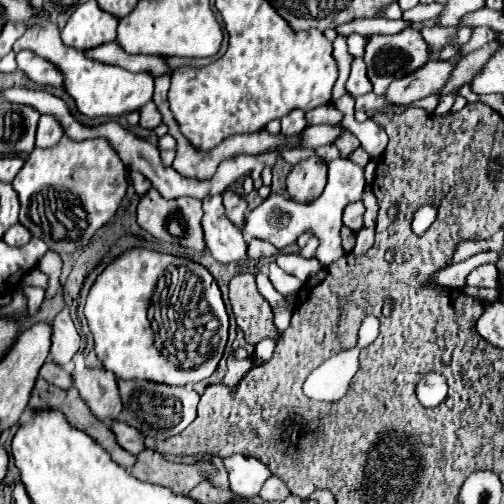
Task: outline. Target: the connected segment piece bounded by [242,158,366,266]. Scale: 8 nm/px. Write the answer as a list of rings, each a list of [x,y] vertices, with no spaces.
[[[324,160],[322,162],[328,166],[328,184],[324,192],[310,204],[300,204],[300,202],[288,202],[288,198],[280,198],[270,194],[258,208],[248,212],[248,222],[244,226],[244,234],[254,236],[261,240],[269,241],[277,248],[283,248],[295,242],[304,232],[312,232],[314,238],[318,238],[318,248],[312,258],[316,258],[322,266],[328,266],[336,258],[344,256],[346,252],[342,250],[340,244],[340,230],[342,230],[342,212],[348,204],[362,200],[362,192],[366,186],[364,180],[364,170],[356,166],[350,160]]]

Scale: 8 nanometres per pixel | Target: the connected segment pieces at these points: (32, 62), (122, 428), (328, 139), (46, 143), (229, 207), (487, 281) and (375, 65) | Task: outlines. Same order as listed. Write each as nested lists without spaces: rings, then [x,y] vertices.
[[[30,50],[16,54],[18,68],[36,84],[40,86],[62,86],[60,74],[56,74],[56,68],[50,62],[44,62],[42,58],[36,58]]]
[[[116,422],[116,426],[110,426],[112,428],[112,432],[116,434],[116,440],[118,440],[118,444],[124,448],[124,450],[128,450],[130,454],[140,454],[140,450],[144,450],[146,446],[144,446],[144,440],[142,440],[142,436],[140,436],[140,432],[136,432],[136,430],[132,430],[128,424],[124,424],[124,422]]]
[[[336,124],[336,126],[308,126],[302,132],[302,146],[316,150],[318,146],[334,144],[334,140],[340,138],[342,132],[344,132],[344,128],[340,124]]]
[[[40,116],[38,132],[36,132],[36,148],[52,148],[60,142],[60,138],[62,138],[60,124],[54,118]]]
[[[226,190],[224,194],[224,208],[226,208],[226,216],[232,224],[236,224],[238,228],[244,226],[244,218],[246,218],[246,210],[248,210],[248,202],[238,196],[236,192],[230,192]]]
[[[482,264],[474,268],[468,278],[466,286],[476,286],[476,288],[496,288],[498,286],[498,270],[494,264]]]
[[[408,28],[394,36],[374,34],[368,38],[368,44],[364,48],[364,62],[368,68],[368,78],[374,86],[372,90],[374,90],[374,94],[380,96],[388,88],[388,82],[392,82],[396,78],[404,78],[406,74],[412,74],[414,70],[424,66],[424,62],[428,62],[428,44],[422,40],[422,34],[414,28]]]

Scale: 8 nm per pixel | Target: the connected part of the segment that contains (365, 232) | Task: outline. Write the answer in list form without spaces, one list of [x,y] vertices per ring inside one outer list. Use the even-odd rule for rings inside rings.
[[[360,228],[358,232],[356,232],[356,244],[354,244],[354,248],[352,248],[352,252],[356,254],[356,256],[360,256],[360,254],[364,254],[370,246],[372,246],[372,242],[374,242],[375,229],[372,228]]]

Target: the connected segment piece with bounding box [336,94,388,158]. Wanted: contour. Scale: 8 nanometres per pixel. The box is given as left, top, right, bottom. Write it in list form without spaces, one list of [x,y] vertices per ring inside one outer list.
[[[344,94],[344,98],[340,98],[340,102],[336,102],[336,108],[344,114],[342,126],[348,128],[360,140],[362,148],[372,158],[378,158],[384,152],[384,146],[388,144],[388,136],[376,122],[362,122],[362,124],[356,122],[352,104],[354,104],[354,98],[348,98],[348,94]]]

